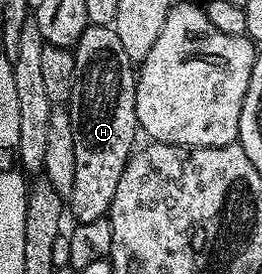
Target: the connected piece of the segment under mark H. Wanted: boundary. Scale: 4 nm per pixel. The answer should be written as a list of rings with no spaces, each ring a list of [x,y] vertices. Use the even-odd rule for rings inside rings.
[[[87,25],[85,32],[81,32],[78,42],[75,43],[73,53],[75,75],[69,113],[73,124],[73,156],[77,159],[77,169],[69,195],[69,214],[70,217],[71,214],[75,217],[76,223],[81,223],[108,217],[113,195],[117,192],[117,184],[121,180],[121,172],[125,172],[125,164],[131,159],[133,147],[136,145],[135,134],[137,135],[139,130],[135,107],[137,70],[131,58],[125,56],[125,48],[111,26]]]

